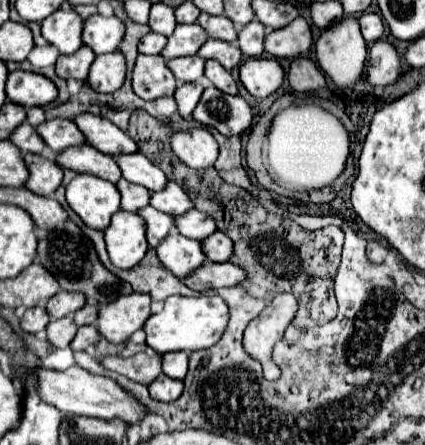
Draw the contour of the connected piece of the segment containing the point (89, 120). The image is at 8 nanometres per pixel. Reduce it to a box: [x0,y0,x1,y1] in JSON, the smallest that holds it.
[75,114,139,156]

